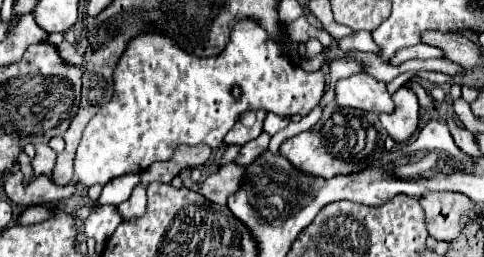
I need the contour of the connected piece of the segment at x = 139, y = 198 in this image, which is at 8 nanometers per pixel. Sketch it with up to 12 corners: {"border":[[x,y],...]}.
{"border":[[136,186],[130,200],[118,206],[122,220],[138,218],[146,212],[146,190]]}

